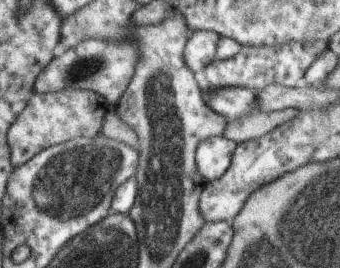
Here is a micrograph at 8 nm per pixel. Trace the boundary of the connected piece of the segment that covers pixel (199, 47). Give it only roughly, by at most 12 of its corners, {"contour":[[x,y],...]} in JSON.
{"contour":[[198,31],[186,42],[185,63],[202,72],[216,56],[220,35]]}

